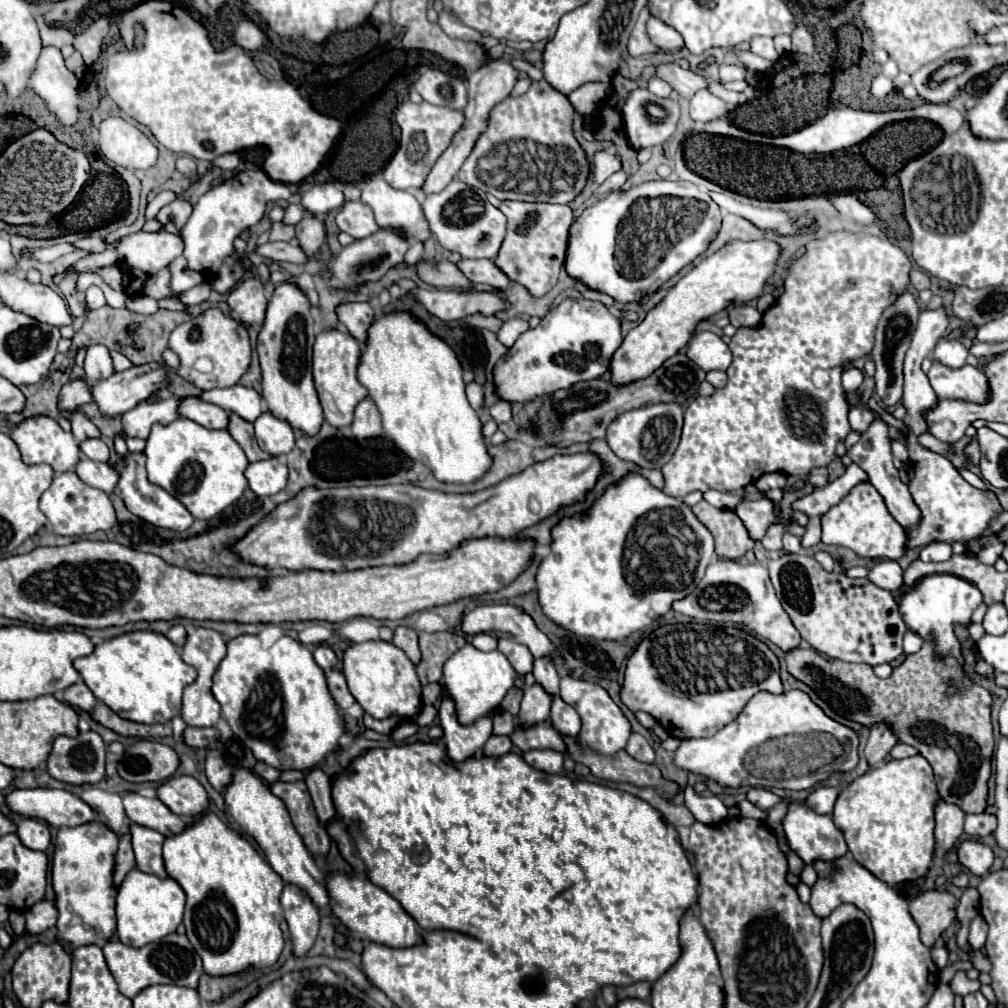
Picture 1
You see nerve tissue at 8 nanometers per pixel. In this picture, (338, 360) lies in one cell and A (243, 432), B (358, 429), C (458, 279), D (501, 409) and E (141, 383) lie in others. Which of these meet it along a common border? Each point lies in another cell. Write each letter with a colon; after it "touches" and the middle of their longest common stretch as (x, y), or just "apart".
A: apart
B: touches (354, 409)
C: apart
D: apart
E: apart

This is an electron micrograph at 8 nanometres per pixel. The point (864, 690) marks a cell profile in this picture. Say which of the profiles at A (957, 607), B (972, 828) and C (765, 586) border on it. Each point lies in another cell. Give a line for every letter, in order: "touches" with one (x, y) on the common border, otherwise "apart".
A: touches (942, 655)
B: touches (975, 813)
C: touches (793, 649)

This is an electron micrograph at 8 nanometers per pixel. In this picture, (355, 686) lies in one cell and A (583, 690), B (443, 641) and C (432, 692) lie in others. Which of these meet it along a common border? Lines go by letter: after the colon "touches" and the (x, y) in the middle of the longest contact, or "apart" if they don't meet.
A: apart
B: touches (418, 676)
C: touches (421, 696)

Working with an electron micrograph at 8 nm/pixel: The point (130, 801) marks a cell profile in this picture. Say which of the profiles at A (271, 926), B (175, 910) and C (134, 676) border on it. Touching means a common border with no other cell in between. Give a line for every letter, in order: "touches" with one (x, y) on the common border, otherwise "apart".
A: touches (181, 830)
B: apart
C: apart

